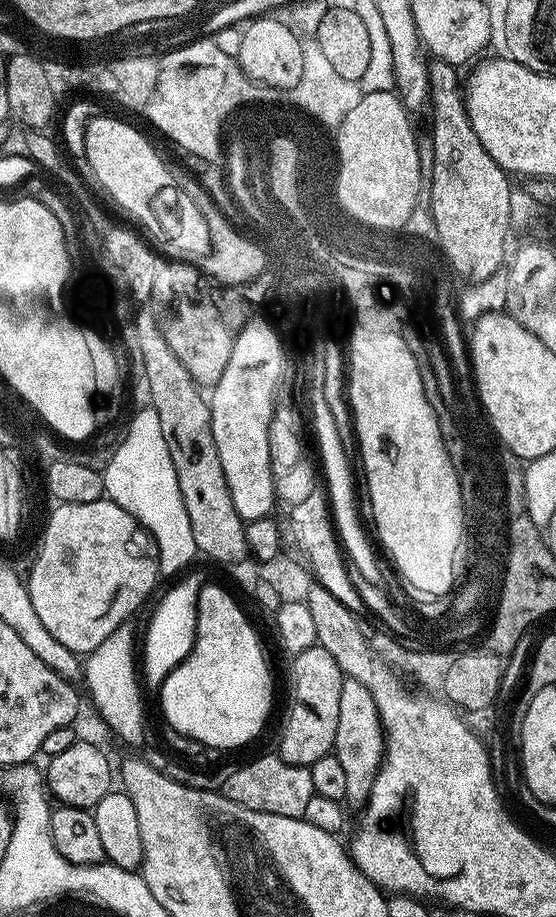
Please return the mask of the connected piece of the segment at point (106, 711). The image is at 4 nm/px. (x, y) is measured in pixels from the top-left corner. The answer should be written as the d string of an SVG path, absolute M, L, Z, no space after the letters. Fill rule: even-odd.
M129 622L118 626L102 646L95 648L93 652L87 653L82 664L82 680L88 683L88 692L100 711L100 716L121 736L123 743L134 746L134 722L132 714L136 712L136 704L132 700L132 692L142 692L142 684L138 679L138 634L136 638L135 623Z

